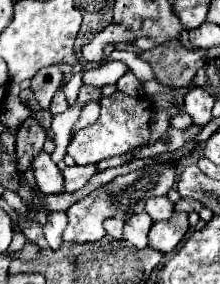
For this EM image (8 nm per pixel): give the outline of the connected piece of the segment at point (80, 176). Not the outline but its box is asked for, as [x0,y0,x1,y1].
[63,164,97,192]

